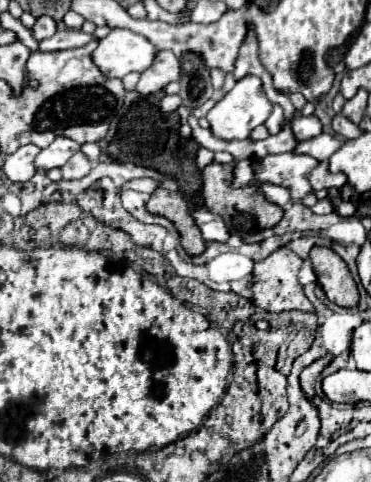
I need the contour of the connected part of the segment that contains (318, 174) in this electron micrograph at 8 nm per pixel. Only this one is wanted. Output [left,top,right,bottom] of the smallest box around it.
[309,162,347,190]

